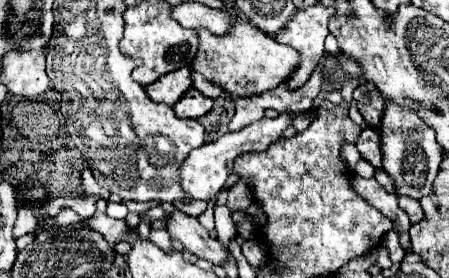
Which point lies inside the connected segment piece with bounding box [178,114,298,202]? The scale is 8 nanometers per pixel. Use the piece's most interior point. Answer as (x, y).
(204, 172)

